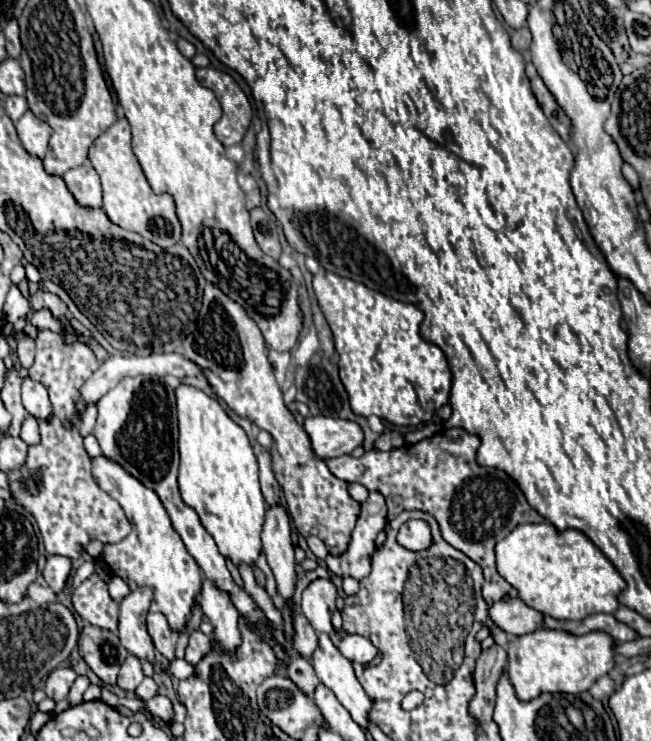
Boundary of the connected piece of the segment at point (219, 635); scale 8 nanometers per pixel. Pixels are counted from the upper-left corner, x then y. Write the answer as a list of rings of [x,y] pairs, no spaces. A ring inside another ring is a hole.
[[[208,578],[202,580],[202,600],[200,600],[202,612],[210,618],[210,624],[214,626],[216,634],[214,640],[218,646],[222,646],[228,654],[232,654],[240,646],[240,630],[238,630],[238,610],[220,590],[214,582],[208,582]]]

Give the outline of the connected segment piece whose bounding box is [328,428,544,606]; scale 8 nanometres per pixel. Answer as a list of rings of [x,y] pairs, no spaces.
[[[446,428],[446,430],[436,432],[430,438],[424,438],[416,444],[406,444],[406,446],[390,450],[390,452],[370,450],[362,458],[354,458],[354,456],[330,458],[328,468],[340,480],[360,482],[368,490],[376,490],[376,492],[384,494],[386,504],[388,504],[388,520],[396,518],[404,510],[422,510],[422,512],[432,514],[440,526],[442,538],[450,546],[464,552],[468,558],[472,558],[476,564],[482,566],[482,570],[484,570],[482,594],[484,594],[484,600],[492,606],[494,602],[504,598],[512,588],[496,570],[496,560],[494,560],[496,542],[506,538],[518,524],[544,522],[544,518],[528,504],[528,500],[524,498],[524,494],[518,488],[514,478],[510,478],[506,472],[502,472],[498,468],[478,466],[478,462],[476,462],[478,448],[480,448],[480,438],[476,434],[468,434],[464,428]]]

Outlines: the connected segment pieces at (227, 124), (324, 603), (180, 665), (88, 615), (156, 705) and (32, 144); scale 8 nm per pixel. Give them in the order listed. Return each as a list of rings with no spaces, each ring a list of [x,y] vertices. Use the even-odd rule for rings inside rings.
[[[198,68],[196,78],[202,86],[210,88],[222,104],[222,118],[214,124],[216,138],[224,146],[238,144],[244,138],[252,118],[252,108],[246,94],[230,74],[216,68]]]
[[[316,578],[302,592],[302,614],[308,618],[316,632],[328,634],[334,642],[342,640],[342,634],[332,626],[332,614],[336,610],[338,588],[332,580]]]
[[[174,658],[174,660],[170,662],[170,674],[176,676],[178,680],[184,680],[184,678],[192,676],[192,670],[194,670],[194,666],[188,664],[186,660],[178,660],[178,658]]]
[[[92,574],[72,594],[72,606],[82,620],[98,626],[116,630],[118,628],[118,604],[110,598],[106,582]]]
[[[154,696],[146,702],[146,708],[152,716],[158,716],[162,722],[170,724],[174,720],[174,710],[172,710],[172,702],[168,696]]]
[[[30,110],[16,122],[16,130],[20,136],[22,146],[26,148],[28,154],[44,158],[46,150],[48,150],[48,140],[52,134],[52,128],[42,122],[40,118],[36,118]]]

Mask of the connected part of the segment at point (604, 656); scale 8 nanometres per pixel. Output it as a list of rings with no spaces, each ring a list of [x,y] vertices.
[[[538,628],[532,634],[520,636],[508,644],[506,672],[520,700],[528,702],[544,692],[568,692],[580,694],[614,668],[616,640],[602,630],[594,630],[582,636],[568,634],[564,630]]]

